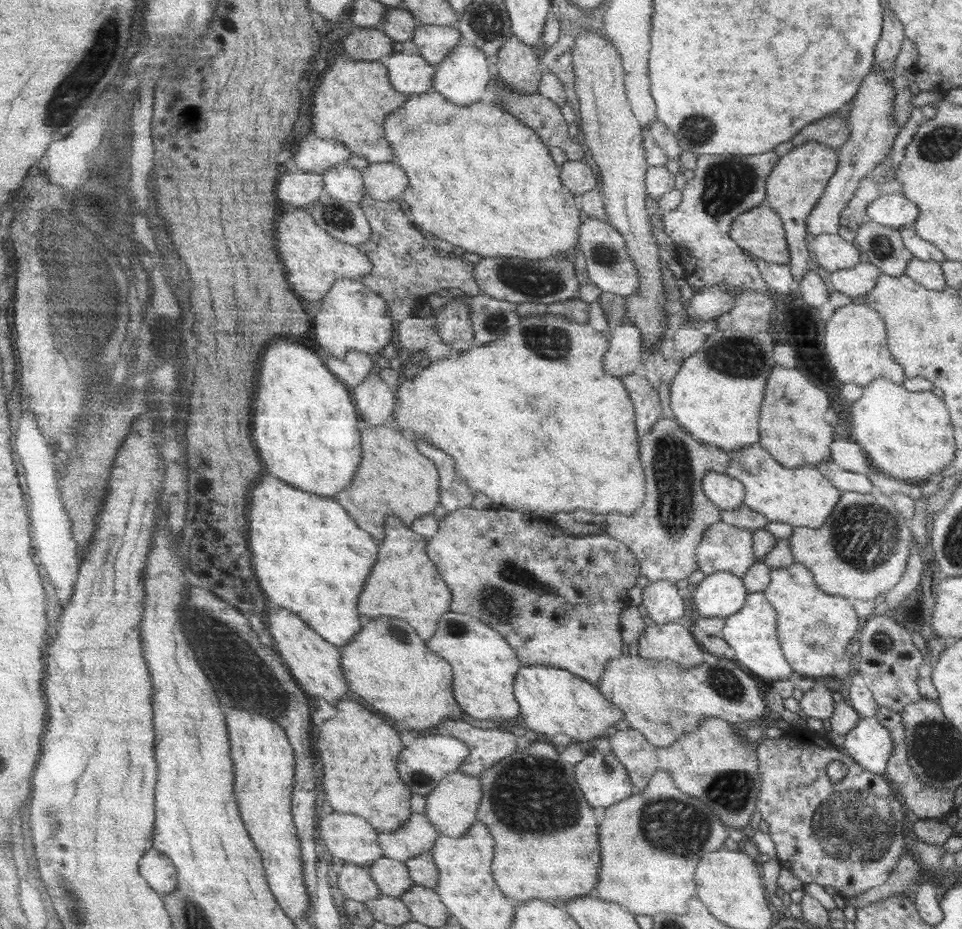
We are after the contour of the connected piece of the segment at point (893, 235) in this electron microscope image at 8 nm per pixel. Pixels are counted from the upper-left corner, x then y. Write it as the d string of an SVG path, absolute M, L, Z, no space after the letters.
M870 220L857 228L854 244L862 253L864 261L877 266L888 276L904 275L913 257L903 245L899 229Z

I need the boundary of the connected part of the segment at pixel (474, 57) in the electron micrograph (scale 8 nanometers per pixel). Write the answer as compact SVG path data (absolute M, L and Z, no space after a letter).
M463 39L459 48L455 50L447 58L440 67L436 70L436 77L434 78L434 89L441 94L447 96L448 99L451 100L452 103L460 106L470 106L476 104L476 102L481 102L490 98L490 82L492 82L494 76L491 74L492 63L490 62L490 58L487 54L478 47L476 44L470 43L466 39Z

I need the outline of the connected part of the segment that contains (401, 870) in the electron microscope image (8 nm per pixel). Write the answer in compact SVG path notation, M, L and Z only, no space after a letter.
M385 856L371 865L370 870L383 894L391 897L401 898L416 883L407 862L402 860Z

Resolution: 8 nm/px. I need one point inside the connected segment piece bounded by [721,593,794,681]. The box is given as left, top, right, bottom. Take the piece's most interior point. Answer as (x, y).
(752, 633)

